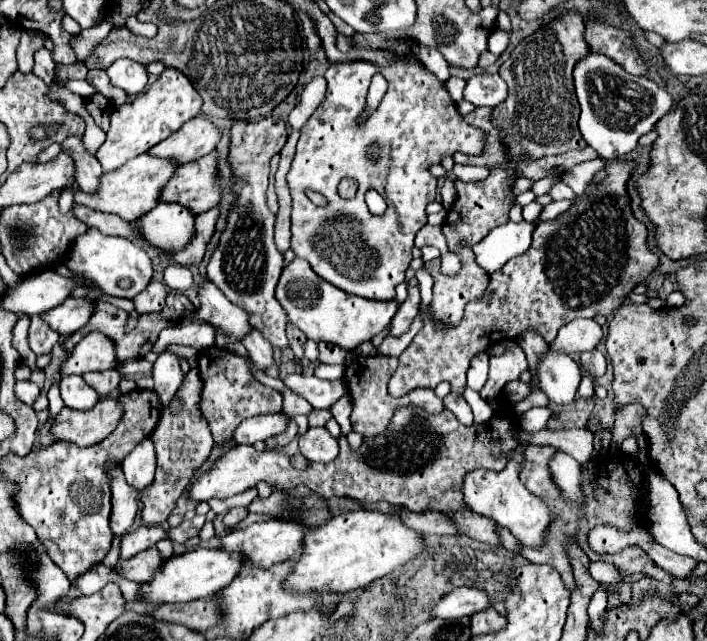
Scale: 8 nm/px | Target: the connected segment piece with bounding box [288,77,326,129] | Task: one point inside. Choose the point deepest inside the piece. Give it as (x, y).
(313, 94)

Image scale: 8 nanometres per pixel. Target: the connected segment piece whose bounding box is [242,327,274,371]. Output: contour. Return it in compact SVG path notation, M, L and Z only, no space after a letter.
M250 329L250 333L242 339L244 347L250 351L254 363L264 371L266 367L270 367L274 363L272 359L272 345L262 337L262 333L258 329Z

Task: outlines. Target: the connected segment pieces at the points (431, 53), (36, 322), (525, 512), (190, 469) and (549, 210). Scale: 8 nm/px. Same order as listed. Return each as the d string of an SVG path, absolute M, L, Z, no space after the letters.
M412 45L412 53L418 55L426 69L440 81L440 83L446 83L448 77L450 77L450 71L448 71L448 65L444 61L444 57L436 51L436 49L424 49L422 45Z
M40 315L32 317L30 329L28 329L28 345L34 351L34 355L48 355L52 347L58 343L58 333L52 333L44 321L40 321Z
M520 445L514 451L506 469L500 473L488 471L488 469L474 469L472 473L468 473L464 477L464 503L474 513L494 519L500 527L508 529L520 543L528 547L540 547L544 543L544 531L548 529L548 523L550 523L550 511L544 505L544 501L528 493L528 489L518 479L518 471L522 465L522 451L524 451L524 445Z
M190 369L190 373L184 377L176 397L182 403L182 409L178 413L172 413L170 409L164 409L162 419L158 421L156 429L152 431L150 439L156 447L156 457L158 457L158 467L156 467L156 477L154 481L142 489L140 501L144 505L142 509L142 521L144 525L160 525L168 519L172 513L178 497L186 491L190 485L194 471L208 459L210 449L214 445L212 433L208 427L208 421L200 413L200 391L202 391L202 379L198 369Z
M574 195L572 199L564 199L564 201L550 201L550 203L544 207L544 211L542 211L542 215L540 215L538 221L556 219L560 213L564 213L566 209L570 209L570 207L574 205L574 201L576 201L576 195Z

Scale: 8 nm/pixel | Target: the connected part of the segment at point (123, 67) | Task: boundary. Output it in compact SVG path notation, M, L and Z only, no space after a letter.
M120 59L114 61L108 69L106 75L110 79L110 83L122 91L126 91L126 95L138 95L144 91L148 75L146 75L146 67L136 63L136 61L128 61L128 59Z

